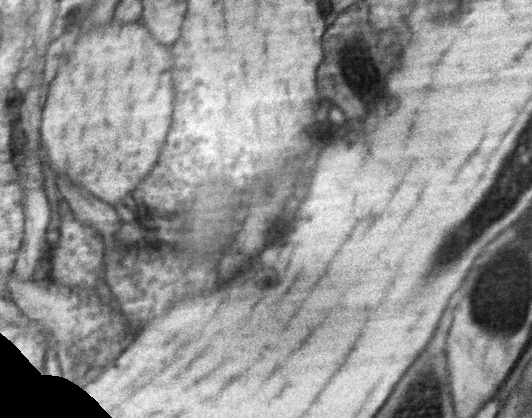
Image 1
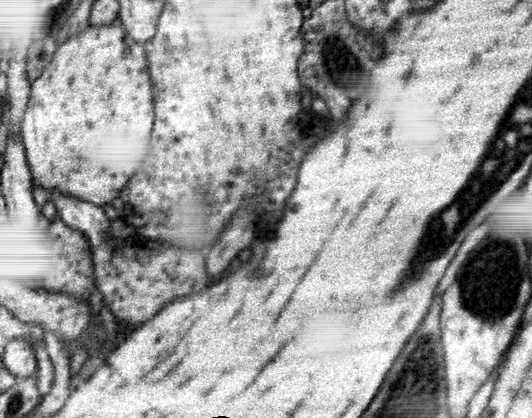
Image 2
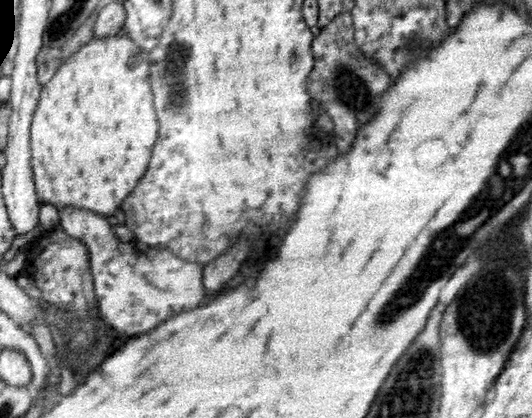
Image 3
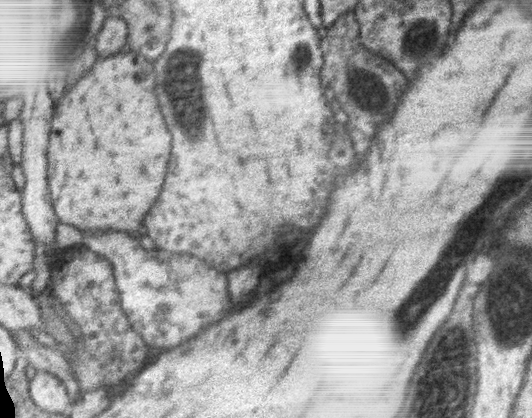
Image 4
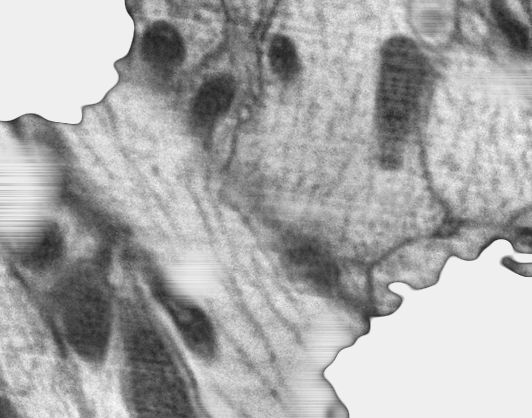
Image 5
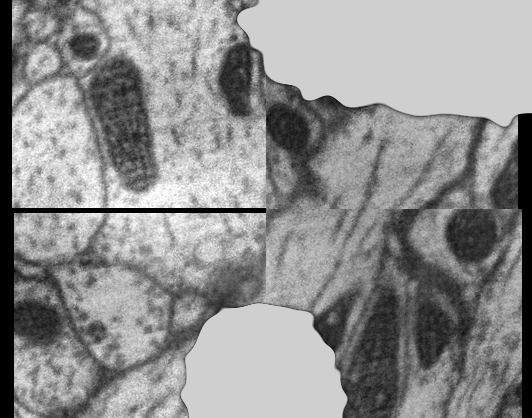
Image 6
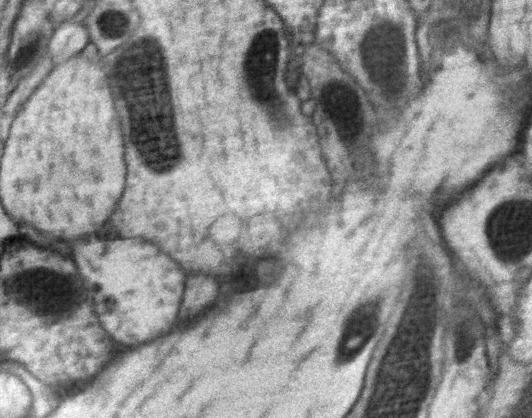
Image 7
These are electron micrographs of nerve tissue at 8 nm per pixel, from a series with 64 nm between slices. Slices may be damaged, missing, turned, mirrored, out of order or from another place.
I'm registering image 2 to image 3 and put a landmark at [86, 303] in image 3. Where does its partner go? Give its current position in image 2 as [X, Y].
[90, 298]

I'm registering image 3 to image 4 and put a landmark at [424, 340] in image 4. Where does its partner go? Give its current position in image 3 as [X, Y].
[394, 350]

